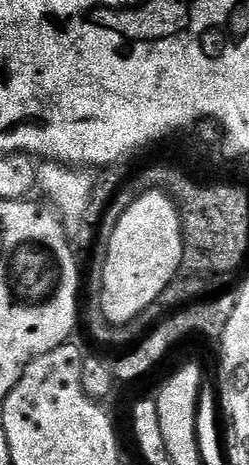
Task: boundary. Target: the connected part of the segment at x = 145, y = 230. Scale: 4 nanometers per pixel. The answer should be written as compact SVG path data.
M147 189L136 194L135 200L121 213L113 233L105 240L107 256L103 259L103 288L99 291L99 307L102 318L113 324L128 323L140 315L180 274L183 262L183 222L179 219L179 209L172 196L162 189Z

